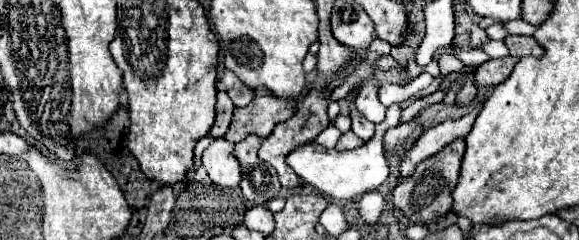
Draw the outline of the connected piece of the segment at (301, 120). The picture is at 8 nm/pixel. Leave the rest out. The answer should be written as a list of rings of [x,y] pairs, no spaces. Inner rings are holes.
[[[314,90],[314,94],[308,92],[306,98],[304,98],[304,102],[300,104],[298,112],[296,112],[288,122],[282,122],[280,126],[276,126],[276,130],[272,130],[272,134],[262,140],[262,146],[260,146],[258,156],[260,156],[260,160],[268,162],[268,164],[278,172],[278,180],[280,180],[280,184],[282,184],[284,188],[296,188],[296,186],[300,186],[298,176],[296,176],[294,170],[286,164],[288,152],[296,150],[296,146],[302,146],[302,144],[306,144],[306,142],[312,142],[312,140],[330,124],[330,118],[328,118],[328,112],[326,112],[326,110],[328,110],[328,100],[324,98],[324,92],[322,92],[322,90]],[[308,98],[312,98],[314,104],[312,104],[312,102],[308,104]]]

